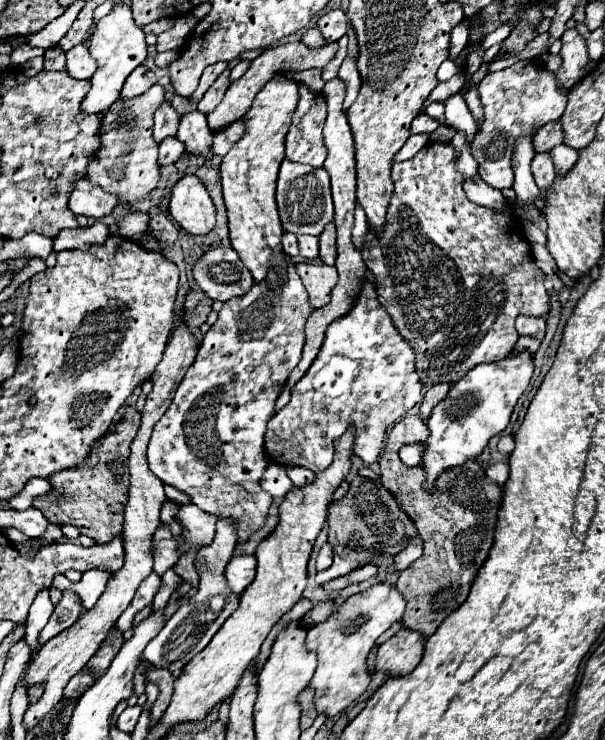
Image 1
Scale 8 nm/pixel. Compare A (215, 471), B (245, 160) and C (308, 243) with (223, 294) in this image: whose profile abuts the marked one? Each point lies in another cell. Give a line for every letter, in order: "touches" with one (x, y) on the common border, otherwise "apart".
A: touches (241, 294)
B: touches (242, 262)
C: apart

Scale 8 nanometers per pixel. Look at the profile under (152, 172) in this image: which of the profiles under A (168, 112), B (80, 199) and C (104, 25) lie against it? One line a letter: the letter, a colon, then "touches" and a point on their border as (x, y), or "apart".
A: touches (153, 122)
B: touches (102, 189)
C: touches (111, 104)

